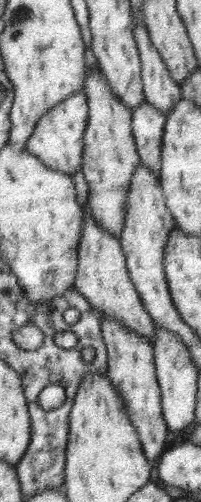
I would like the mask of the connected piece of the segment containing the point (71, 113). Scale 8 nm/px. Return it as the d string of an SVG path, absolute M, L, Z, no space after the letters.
M76 90L74 94L64 99L59 105L54 105L46 111L46 115L38 120L32 135L26 142L26 150L34 154L50 168L60 170L64 174L74 175L82 169L82 150L84 150L84 130L88 123L89 106L83 90Z

